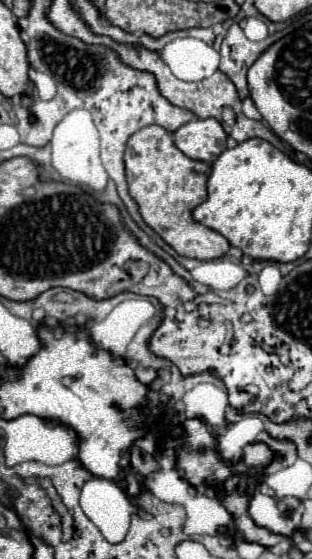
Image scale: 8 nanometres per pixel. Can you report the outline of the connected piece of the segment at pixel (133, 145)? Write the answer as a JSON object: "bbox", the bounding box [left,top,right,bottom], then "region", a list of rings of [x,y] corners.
{"bbox":[124,126,230,260],"region":[[[162,126],[140,128],[128,140],[124,162],[126,162],[128,188],[132,198],[140,206],[144,222],[152,230],[156,230],[166,244],[170,244],[180,256],[196,260],[216,260],[226,256],[226,252],[230,250],[230,242],[216,230],[202,226],[192,218],[194,208],[202,204],[208,196],[206,192],[206,182],[210,176],[208,162],[198,162],[182,154],[174,144],[172,134]]]}

